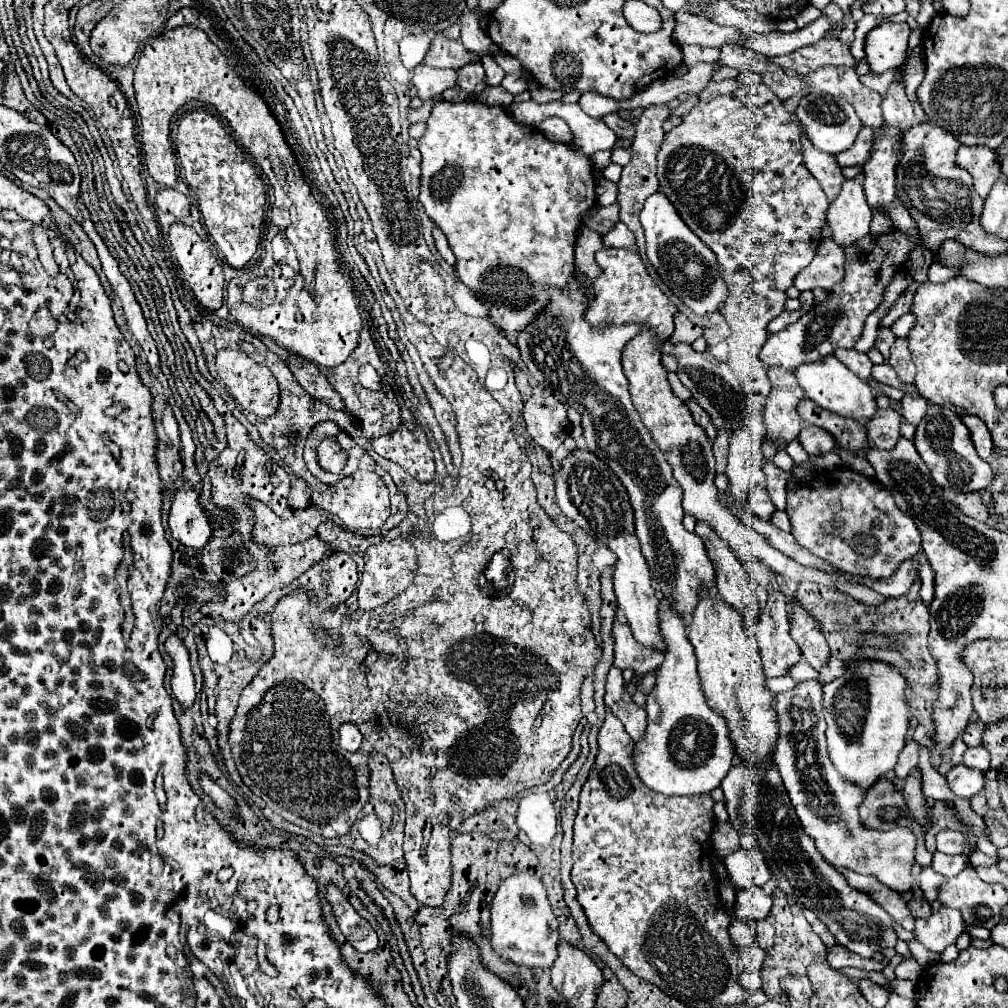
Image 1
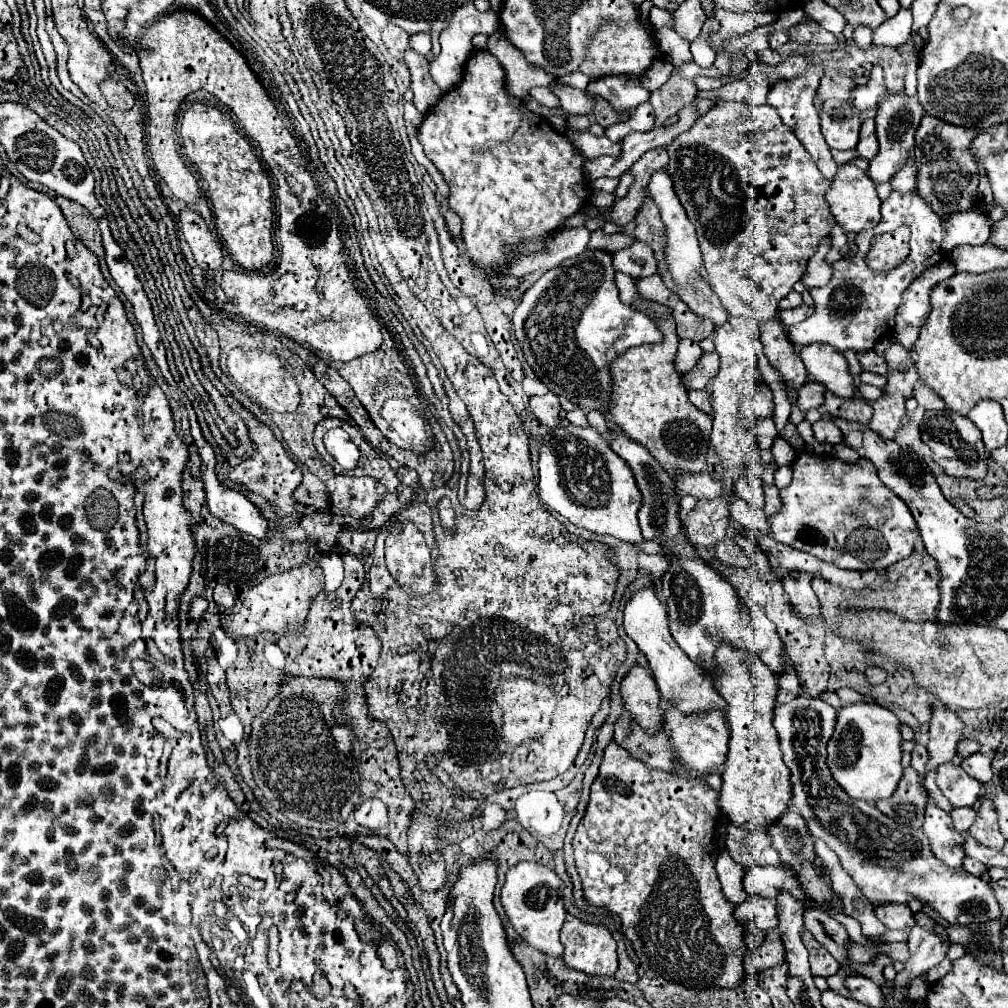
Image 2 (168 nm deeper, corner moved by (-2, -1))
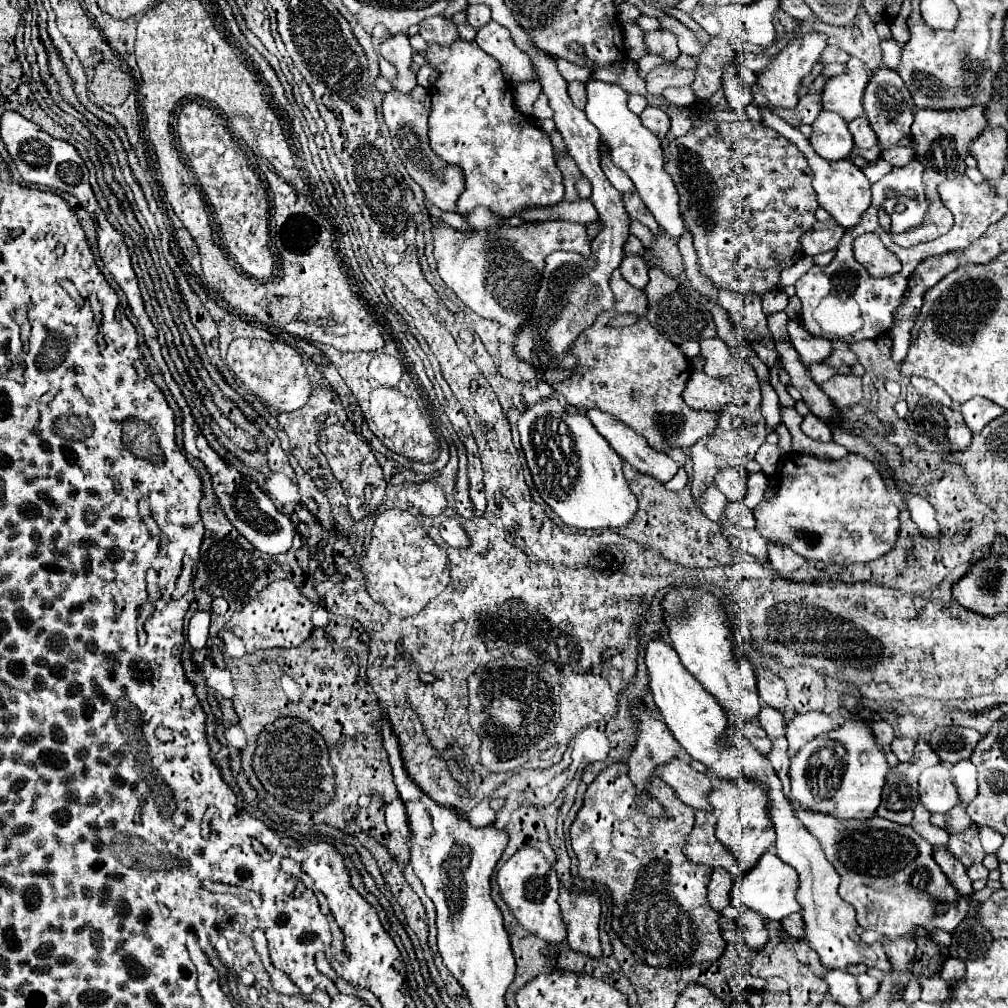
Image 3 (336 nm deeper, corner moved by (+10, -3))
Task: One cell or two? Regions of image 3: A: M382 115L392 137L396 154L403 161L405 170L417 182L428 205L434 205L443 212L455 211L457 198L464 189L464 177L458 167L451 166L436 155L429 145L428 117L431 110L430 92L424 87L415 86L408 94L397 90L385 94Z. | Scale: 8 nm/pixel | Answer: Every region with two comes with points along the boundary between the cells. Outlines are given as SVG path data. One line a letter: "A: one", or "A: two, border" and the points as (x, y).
A: one

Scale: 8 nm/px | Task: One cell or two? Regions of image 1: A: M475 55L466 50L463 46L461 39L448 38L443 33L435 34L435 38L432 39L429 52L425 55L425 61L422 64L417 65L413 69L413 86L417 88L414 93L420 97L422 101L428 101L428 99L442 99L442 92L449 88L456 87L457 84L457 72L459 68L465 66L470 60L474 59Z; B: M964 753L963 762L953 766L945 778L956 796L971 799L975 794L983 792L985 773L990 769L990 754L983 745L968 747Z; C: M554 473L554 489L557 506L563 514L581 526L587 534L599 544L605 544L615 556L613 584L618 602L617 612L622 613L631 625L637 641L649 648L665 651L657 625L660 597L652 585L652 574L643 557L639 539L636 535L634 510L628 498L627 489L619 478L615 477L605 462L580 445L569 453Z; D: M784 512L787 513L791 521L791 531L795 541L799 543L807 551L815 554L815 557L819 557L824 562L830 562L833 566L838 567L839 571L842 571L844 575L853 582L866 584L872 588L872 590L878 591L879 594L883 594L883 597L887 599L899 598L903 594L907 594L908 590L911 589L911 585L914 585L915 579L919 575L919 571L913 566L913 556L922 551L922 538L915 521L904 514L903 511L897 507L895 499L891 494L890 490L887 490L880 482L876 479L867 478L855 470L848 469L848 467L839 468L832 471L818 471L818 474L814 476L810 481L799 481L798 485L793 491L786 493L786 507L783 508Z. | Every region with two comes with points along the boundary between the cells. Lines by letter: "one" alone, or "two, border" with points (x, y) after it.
A: two, border (424, 63), (432, 67), (455, 70)
B: two, border (961, 763), (975, 766), (985, 772)
C: one
D: two, border (910, 559), (904, 560), (893, 573), (881, 580), (855, 574), (845, 575)

